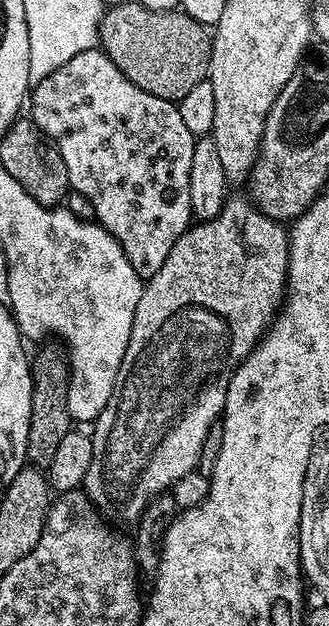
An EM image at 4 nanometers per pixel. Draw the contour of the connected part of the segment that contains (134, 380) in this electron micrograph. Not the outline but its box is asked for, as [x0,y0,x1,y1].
[81,196,288,524]

